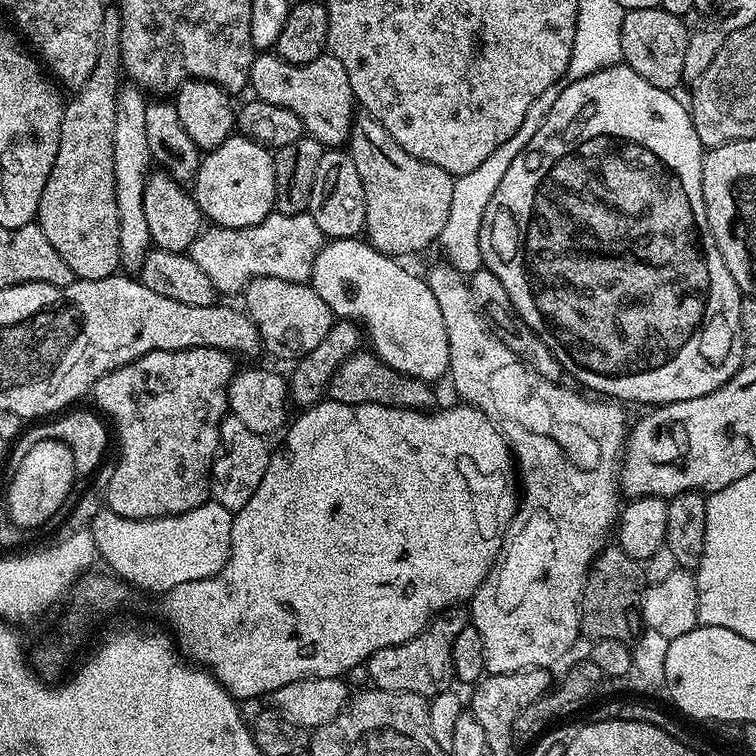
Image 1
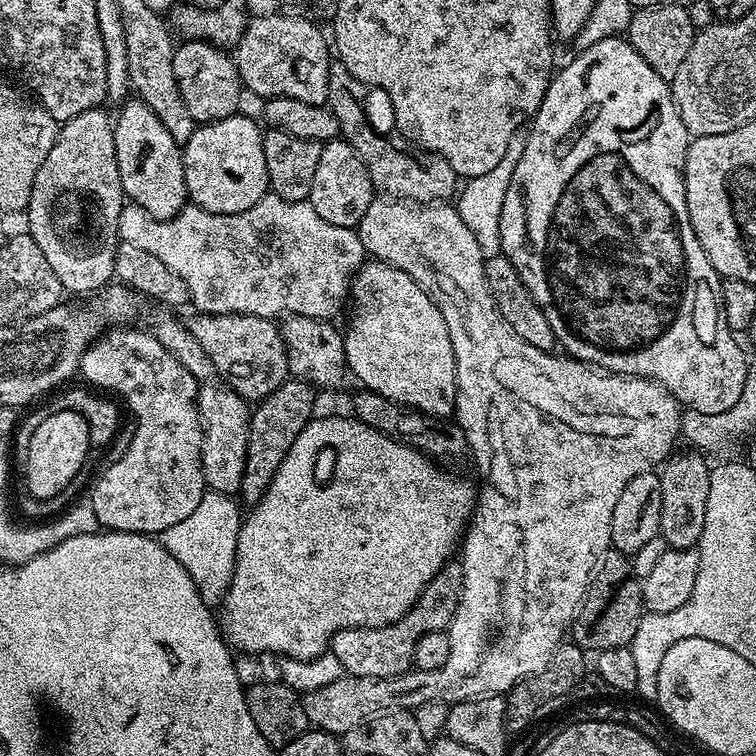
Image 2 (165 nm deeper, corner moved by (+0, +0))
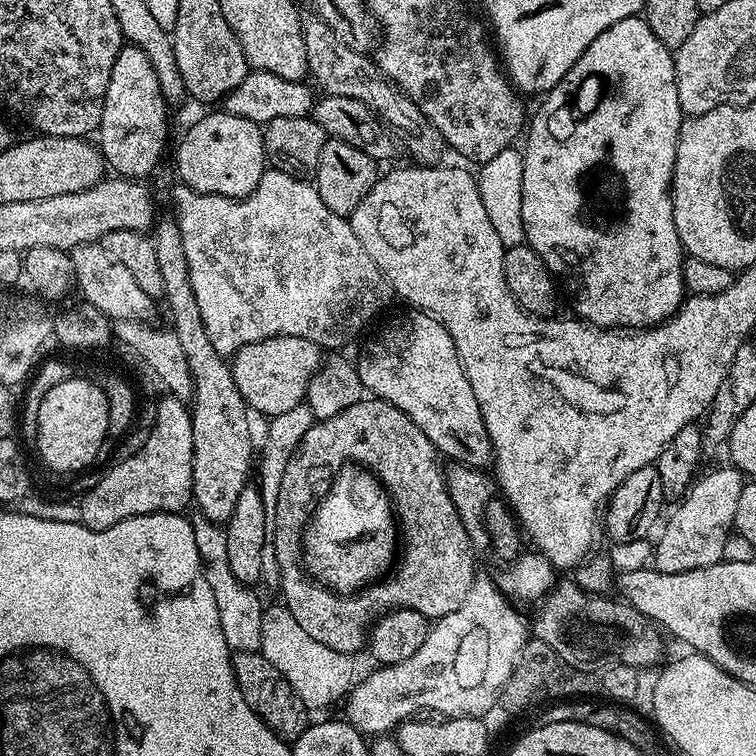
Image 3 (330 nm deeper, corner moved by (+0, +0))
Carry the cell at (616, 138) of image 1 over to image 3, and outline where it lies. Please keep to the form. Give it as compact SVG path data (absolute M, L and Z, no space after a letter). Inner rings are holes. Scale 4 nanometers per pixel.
M642 18L623 20L610 30L602 30L590 46L570 66L570 70L543 97L536 117L531 117L526 128L528 145L523 145L522 155L522 222L524 223L524 239L546 262L553 277L562 281L562 288L568 291L572 299L572 308L577 317L585 324L597 324L599 328L619 328L621 330L635 330L637 328L652 328L663 320L669 320L675 312L679 312L680 305L686 299L684 286L684 245L678 238L678 230L674 226L672 213L672 171L676 161L676 147L678 134L682 123L682 113L678 102L678 86L676 85L676 62L673 49L662 42L658 42L658 34L650 30L650 26Z

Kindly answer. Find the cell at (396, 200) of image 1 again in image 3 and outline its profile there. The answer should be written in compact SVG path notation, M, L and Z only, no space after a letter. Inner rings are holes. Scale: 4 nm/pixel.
M308 10L300 17L302 34L306 42L306 62L308 63L308 76L316 79L315 87L321 93L329 96L353 96L358 98L366 107L375 112L376 117L385 128L389 129L395 143L400 144L413 156L415 163L420 166L436 166L446 153L446 145L442 134L418 110L418 106L406 95L393 80L381 72L371 55L355 52L322 22L322 18L315 12Z

